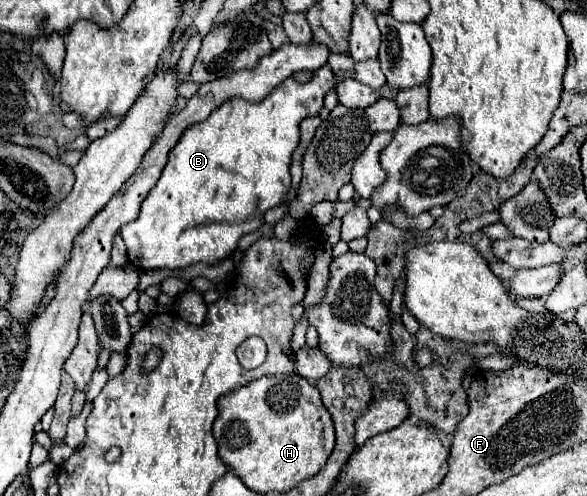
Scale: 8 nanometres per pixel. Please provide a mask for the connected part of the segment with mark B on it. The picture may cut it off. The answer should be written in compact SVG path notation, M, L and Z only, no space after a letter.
M330 65L316 69L306 83L298 83L294 77L288 77L280 83L270 95L258 103L232 97L222 103L216 111L210 113L206 121L190 125L178 143L168 153L168 163L162 169L162 175L142 201L140 215L136 221L124 225L120 235L128 247L130 263L140 271L152 269L182 269L192 263L216 263L228 257L238 239L244 233L252 233L262 225L262 215L282 203L290 187L290 161L292 151L300 143L300 123L306 117L318 115L322 109L324 95L334 87L334 73Z

